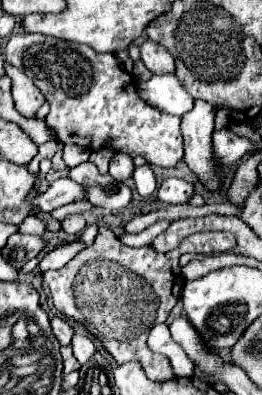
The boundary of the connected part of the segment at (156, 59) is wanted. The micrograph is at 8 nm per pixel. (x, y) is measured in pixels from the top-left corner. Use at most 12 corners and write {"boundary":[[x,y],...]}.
{"boundary":[[151,40],[141,60],[153,74],[173,74],[173,56]]}

